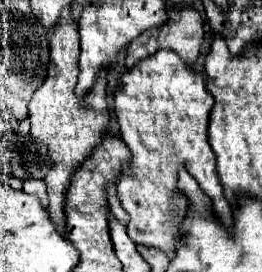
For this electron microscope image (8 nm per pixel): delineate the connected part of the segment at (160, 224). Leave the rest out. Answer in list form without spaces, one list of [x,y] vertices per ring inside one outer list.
[[[160,49],[154,55],[138,61],[130,71],[126,71],[118,79],[118,89],[114,89],[114,113],[120,125],[120,137],[126,141],[132,161],[128,167],[122,165],[120,179],[118,179],[118,201],[124,211],[128,211],[128,225],[126,231],[134,243],[158,247],[166,251],[166,255],[174,255],[176,243],[180,239],[180,223],[184,219],[186,199],[176,193],[176,177],[178,167],[186,165],[188,171],[198,181],[200,189],[212,199],[212,207],[216,217],[230,227],[232,225],[232,207],[222,195],[222,185],[216,175],[216,157],[208,145],[208,117],[214,99],[208,95],[204,87],[204,79],[192,67],[188,67],[174,51]]]

